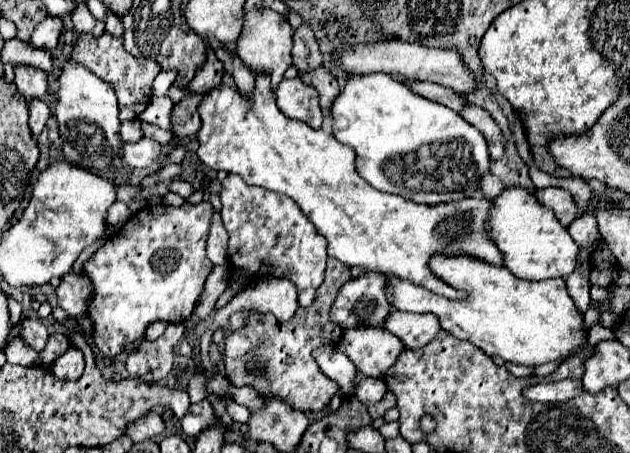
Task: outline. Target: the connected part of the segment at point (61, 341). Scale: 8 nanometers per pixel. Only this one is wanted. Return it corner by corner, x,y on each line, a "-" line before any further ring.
52,333
50,339
48,339
46,349
40,353
42,363
46,365
46,363
58,359
60,355
64,355
68,351
68,347
70,347
70,341
68,341
68,337
64,333

